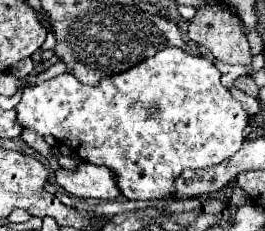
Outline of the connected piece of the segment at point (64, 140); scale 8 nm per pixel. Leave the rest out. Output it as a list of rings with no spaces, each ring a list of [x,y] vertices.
[[[168,47],[168,49],[162,49],[160,53],[156,53],[154,57],[148,57],[148,61],[140,61],[140,65],[134,65],[134,69],[128,69],[124,73],[116,73],[112,77],[102,77],[96,85],[84,85],[80,81],[76,81],[76,77],[72,77],[70,73],[62,73],[54,79],[48,79],[48,81],[42,81],[34,87],[24,87],[22,89],[22,99],[20,103],[16,105],[16,123],[24,129],[32,129],[34,133],[42,135],[42,137],[48,137],[52,135],[54,139],[58,139],[60,145],[66,145],[74,155],[78,155],[80,159],[86,159],[88,163],[94,163],[94,165],[104,165],[108,167],[114,177],[116,177],[116,185],[120,189],[120,193],[126,197],[126,199],[164,199],[172,193],[172,183],[174,179],[184,171],[184,169],[204,169],[204,167],[210,167],[214,163],[222,163],[226,157],[234,155],[240,147],[242,147],[242,141],[244,141],[244,127],[248,125],[248,113],[242,109],[242,105],[238,101],[232,99],[232,95],[228,93],[226,87],[222,87],[220,83],[220,71],[214,67],[214,63],[206,57],[192,57],[188,55],[186,51],[182,49],[176,49],[176,47]]]

